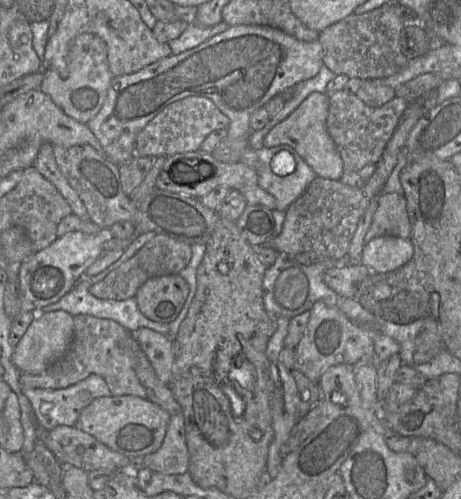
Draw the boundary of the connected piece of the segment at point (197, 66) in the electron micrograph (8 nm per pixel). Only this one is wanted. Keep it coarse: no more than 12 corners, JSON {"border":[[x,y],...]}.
{"border":[[234,25],[114,77],[87,125],[106,157],[189,96],[248,138],[251,114],[316,76],[318,40]]}

